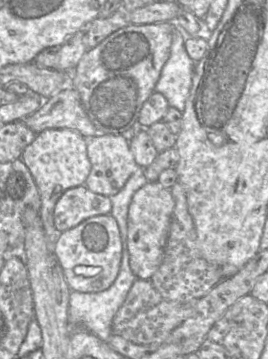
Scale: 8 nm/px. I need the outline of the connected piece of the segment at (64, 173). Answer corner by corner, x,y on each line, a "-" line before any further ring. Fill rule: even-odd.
48,129
36,134
33,142
24,149
21,156
39,191
40,218
48,247
53,254
54,246
60,235
54,226
54,207
63,192
85,185
91,170
91,163
87,156
87,141
80,134
68,129

